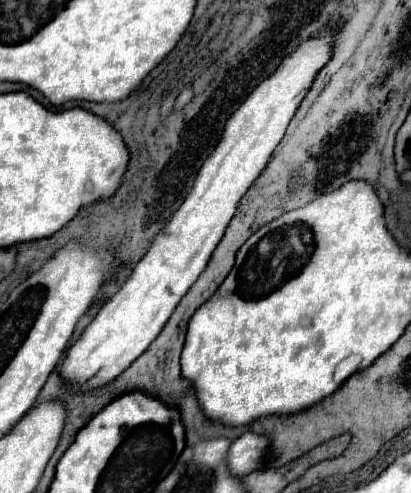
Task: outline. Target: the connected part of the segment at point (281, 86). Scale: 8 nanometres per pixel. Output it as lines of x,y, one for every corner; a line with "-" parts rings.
329,20
325,30
301,42
289,52
277,70
261,82
245,102
229,116
215,150
205,158
187,198
177,214
151,242
149,250
135,266
119,292
109,298
81,338
67,350
61,376
75,382
77,388
93,390
117,378
133,360
137,360
163,330
177,302
187,294
199,274
205,270
213,250
225,234
237,212
241,198
267,168
269,158
295,116
301,100
309,92
319,70
331,60
335,36
343,30
341,22

